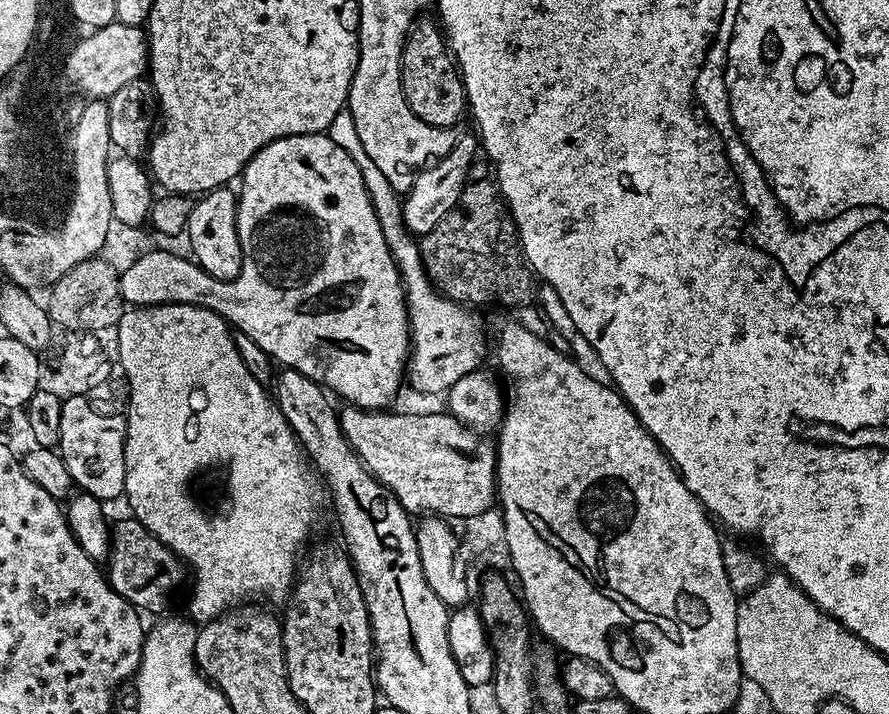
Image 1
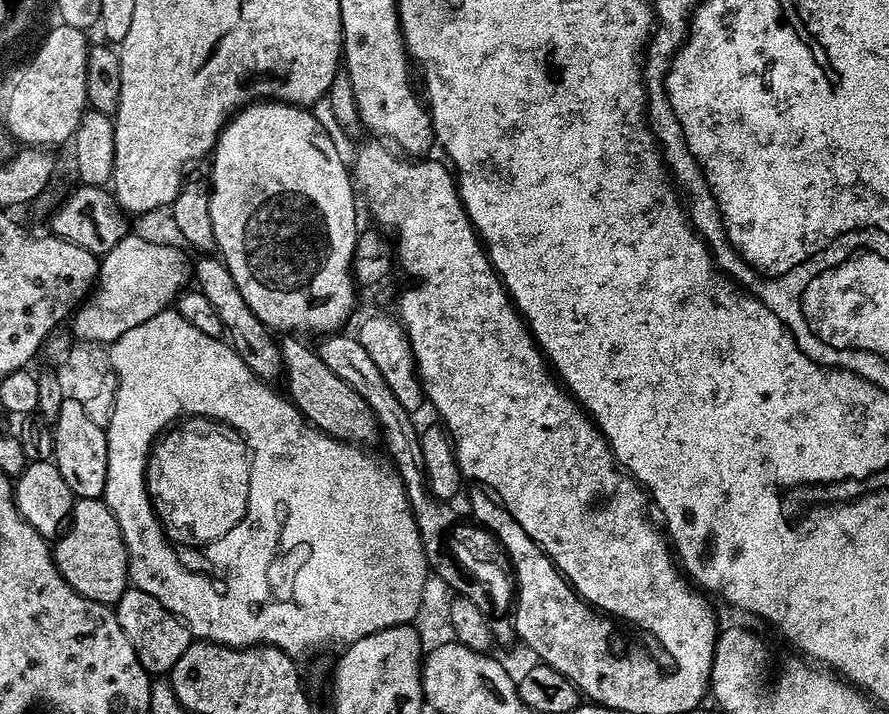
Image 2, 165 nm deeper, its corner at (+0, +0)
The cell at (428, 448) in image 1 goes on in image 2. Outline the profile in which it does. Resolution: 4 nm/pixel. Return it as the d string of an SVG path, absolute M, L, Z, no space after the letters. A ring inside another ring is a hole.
M303 339L285 340L288 341L280 344L280 353L284 359L286 380L288 376L287 395L300 411L301 416L334 440L368 446L372 439L377 439L378 425L370 406L366 406L366 402L358 398L356 391L346 382L342 382L342 378L338 378L338 374L334 374L330 366L326 366L326 362L322 362L322 358L317 356L311 347L307 348L300 341Z

